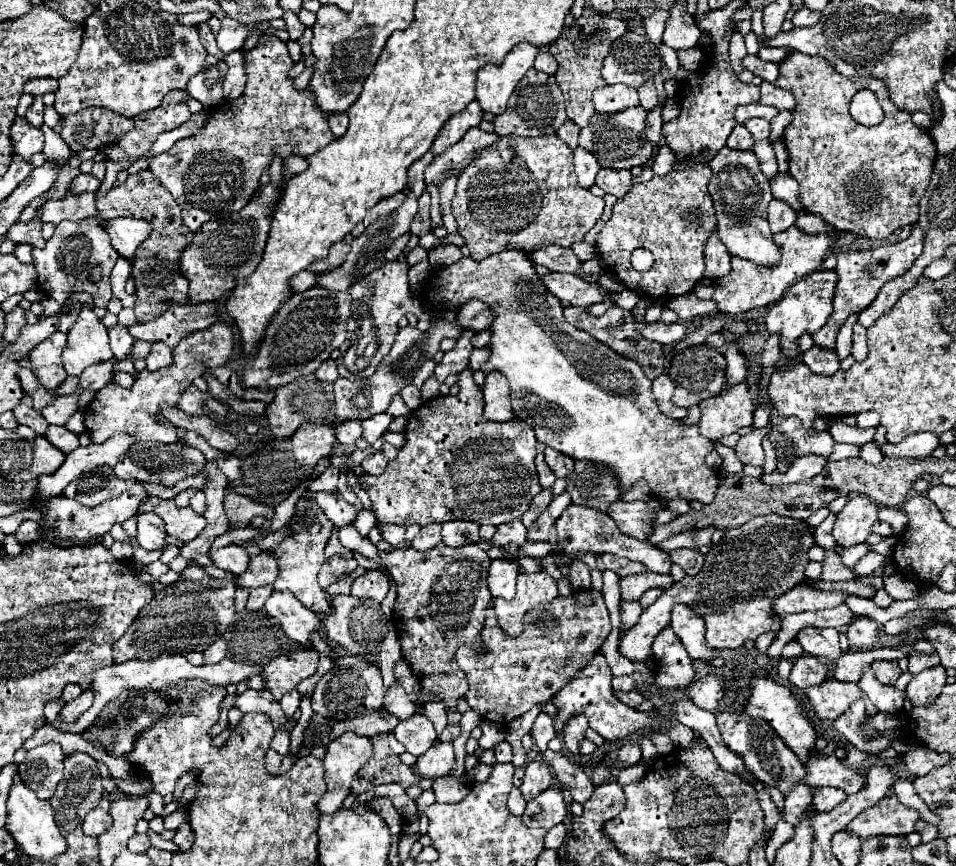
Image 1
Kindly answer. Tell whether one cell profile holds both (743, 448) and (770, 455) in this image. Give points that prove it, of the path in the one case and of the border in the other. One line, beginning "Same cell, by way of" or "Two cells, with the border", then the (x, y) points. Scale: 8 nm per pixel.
Two cells, with the border (763, 467), (763, 465), (765, 464), (765, 455), (762, 446), (762, 439), (765, 435), (767, 435)

